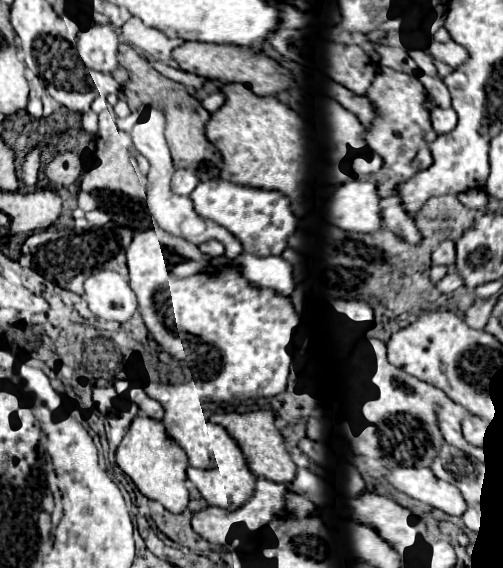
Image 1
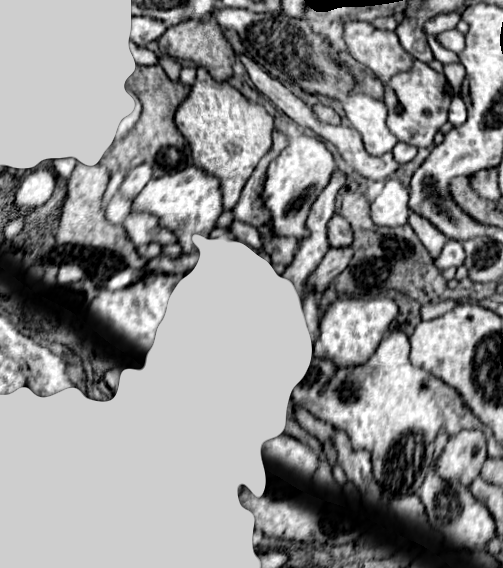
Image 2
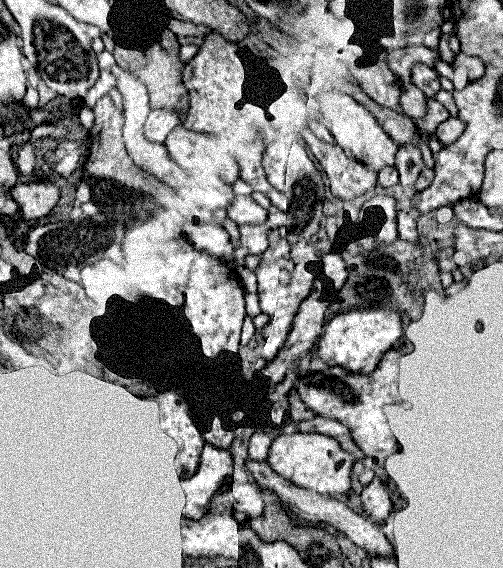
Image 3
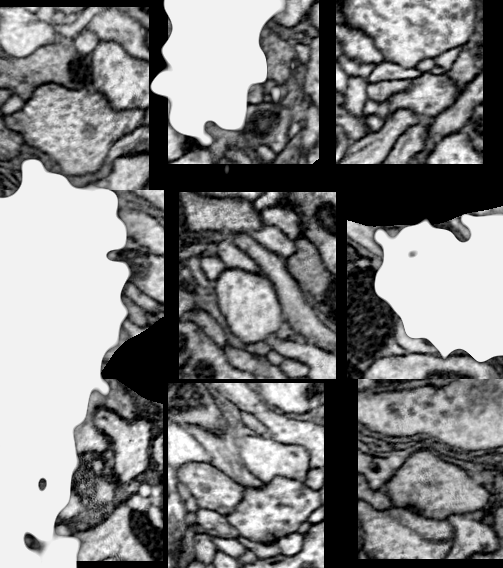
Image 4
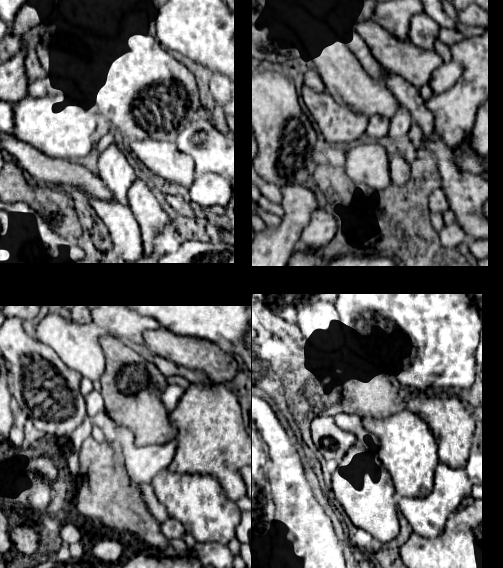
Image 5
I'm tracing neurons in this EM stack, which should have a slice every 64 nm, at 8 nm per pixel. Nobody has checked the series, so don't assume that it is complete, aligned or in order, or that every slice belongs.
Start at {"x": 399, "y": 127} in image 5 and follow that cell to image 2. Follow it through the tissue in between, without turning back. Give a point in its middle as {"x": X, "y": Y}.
{"x": 417, "y": 102}

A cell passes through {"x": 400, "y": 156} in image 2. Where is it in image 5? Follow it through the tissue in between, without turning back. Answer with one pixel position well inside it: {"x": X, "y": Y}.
{"x": 377, "y": 126}

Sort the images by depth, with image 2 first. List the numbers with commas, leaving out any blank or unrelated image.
2, 4, 1, 3, 5

